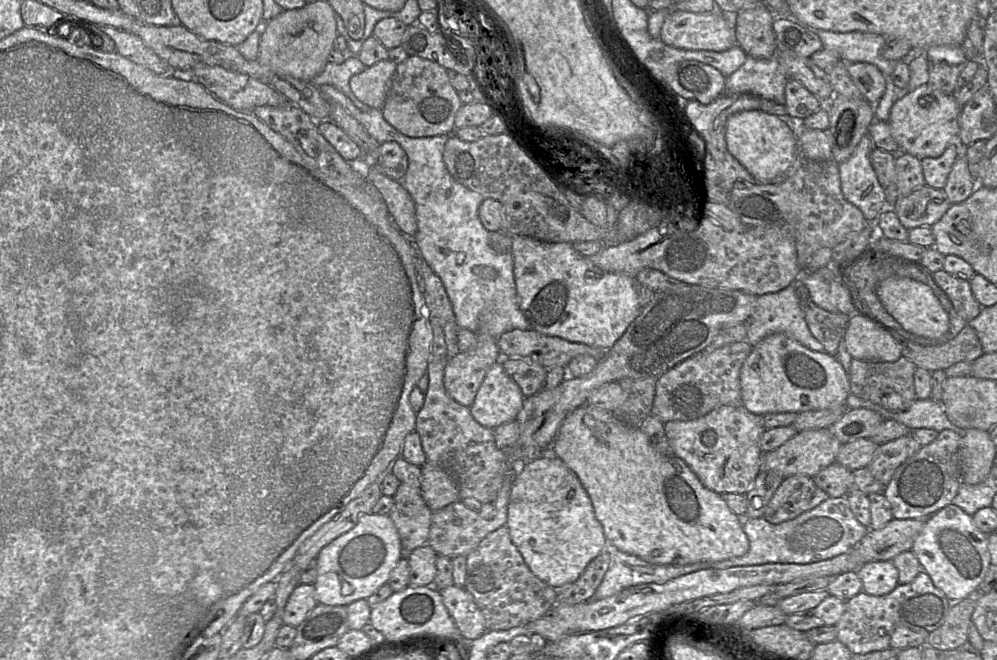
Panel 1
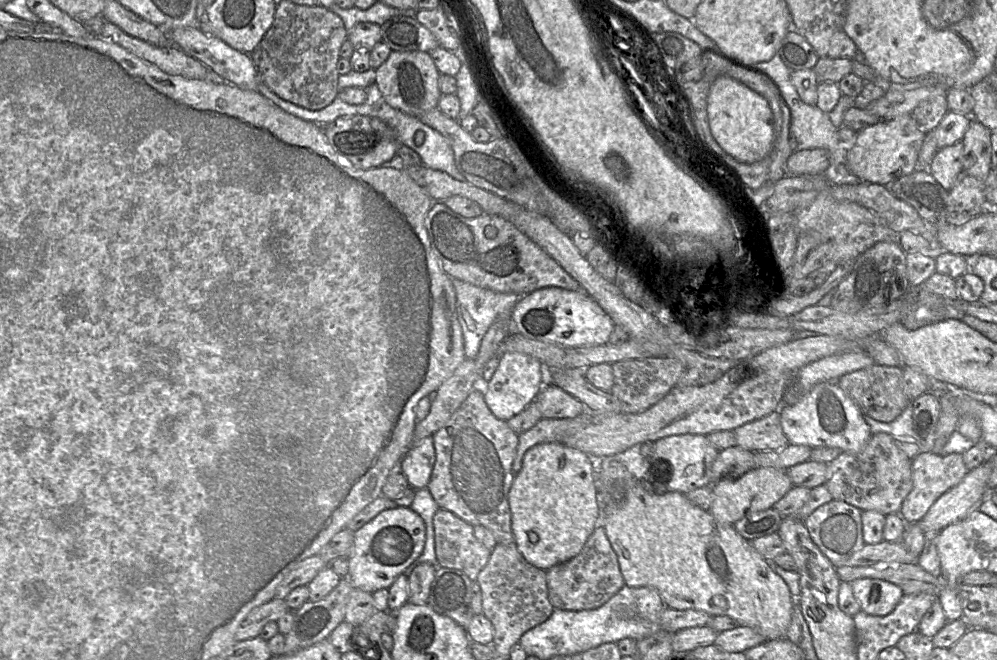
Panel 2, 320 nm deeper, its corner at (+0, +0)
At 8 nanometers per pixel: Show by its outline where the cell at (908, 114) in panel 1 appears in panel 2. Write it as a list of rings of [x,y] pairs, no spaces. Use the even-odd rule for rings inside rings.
[[[911,114],[867,126],[857,132],[855,140],[848,145],[848,168],[863,182],[889,185],[919,167],[918,157],[925,137],[926,133],[918,128]]]

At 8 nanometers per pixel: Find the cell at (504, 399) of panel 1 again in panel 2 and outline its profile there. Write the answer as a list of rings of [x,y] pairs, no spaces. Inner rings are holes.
[[[505,352],[500,355],[499,365],[492,378],[481,387],[485,403],[493,415],[507,421],[533,402],[545,383],[547,371],[539,360],[518,352]]]

